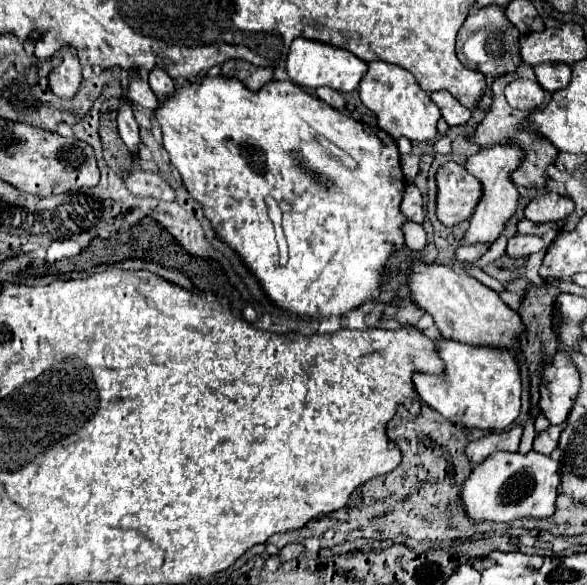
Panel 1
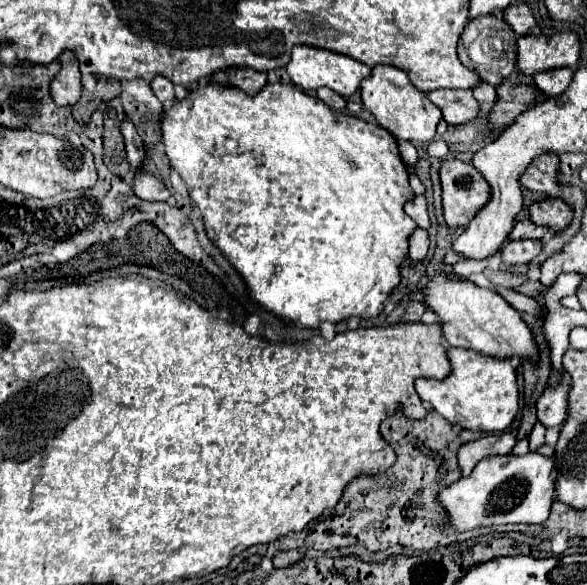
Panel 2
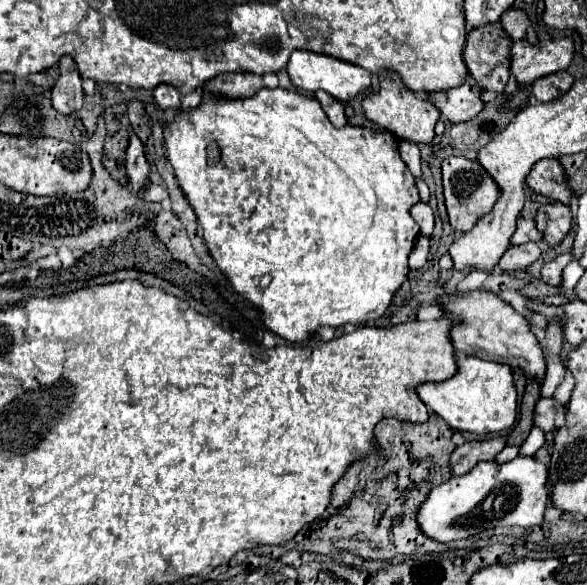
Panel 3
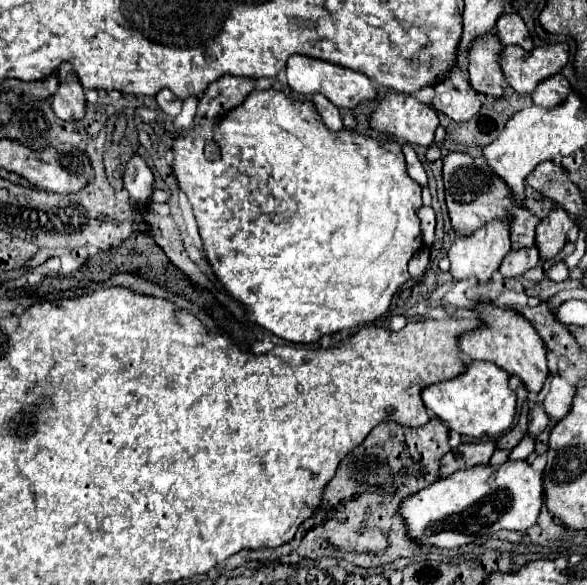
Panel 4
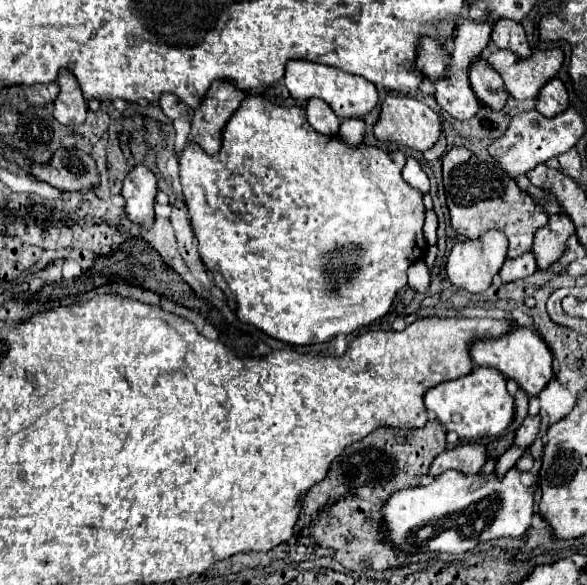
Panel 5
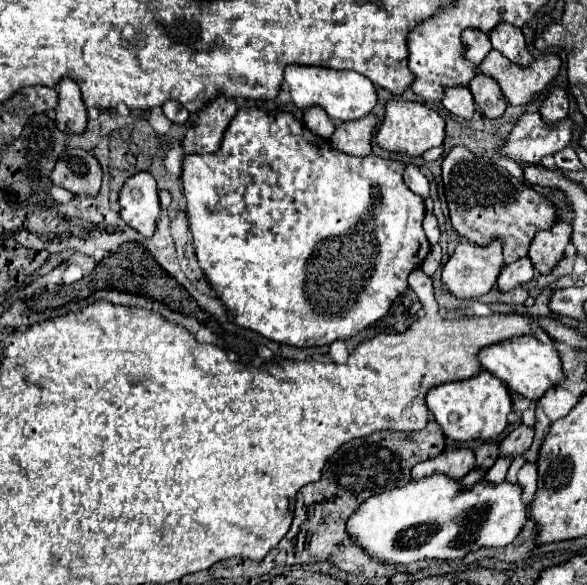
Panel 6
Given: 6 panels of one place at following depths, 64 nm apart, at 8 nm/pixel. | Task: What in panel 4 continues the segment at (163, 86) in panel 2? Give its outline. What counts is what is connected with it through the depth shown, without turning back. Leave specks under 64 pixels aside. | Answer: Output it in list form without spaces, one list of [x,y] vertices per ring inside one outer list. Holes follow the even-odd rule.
[[[164,88],[156,94],[156,102],[168,116],[178,116],[182,110],[182,100],[176,98],[174,92],[168,92],[168,88]]]

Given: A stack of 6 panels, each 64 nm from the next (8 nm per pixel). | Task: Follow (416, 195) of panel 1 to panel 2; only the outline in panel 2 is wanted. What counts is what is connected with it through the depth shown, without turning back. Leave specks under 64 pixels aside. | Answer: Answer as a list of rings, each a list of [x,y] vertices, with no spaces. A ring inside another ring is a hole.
[[[414,196],[414,200],[410,200],[408,204],[404,204],[404,212],[420,228],[428,228],[430,226],[430,218],[428,218],[428,212],[426,212],[426,198],[424,196]]]

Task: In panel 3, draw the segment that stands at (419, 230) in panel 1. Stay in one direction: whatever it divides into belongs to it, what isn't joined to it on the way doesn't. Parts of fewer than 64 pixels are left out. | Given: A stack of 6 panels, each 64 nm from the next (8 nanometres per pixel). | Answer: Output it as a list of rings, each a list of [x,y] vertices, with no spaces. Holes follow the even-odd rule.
[[[418,234],[416,244],[414,244],[412,252],[410,252],[410,268],[422,268],[422,266],[426,264],[428,248],[430,248],[428,242],[430,242],[430,240],[428,240],[424,234]]]

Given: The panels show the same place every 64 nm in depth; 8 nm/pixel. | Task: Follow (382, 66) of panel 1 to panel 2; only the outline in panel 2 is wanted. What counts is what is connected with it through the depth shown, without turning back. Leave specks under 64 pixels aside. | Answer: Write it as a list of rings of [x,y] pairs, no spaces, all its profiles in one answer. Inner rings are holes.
[[[376,66],[370,76],[362,80],[362,104],[374,114],[378,124],[386,128],[396,140],[408,142],[430,142],[436,136],[436,124],[442,118],[440,110],[428,100],[424,92],[420,92],[414,84],[410,84],[408,74],[400,68],[392,66]]]

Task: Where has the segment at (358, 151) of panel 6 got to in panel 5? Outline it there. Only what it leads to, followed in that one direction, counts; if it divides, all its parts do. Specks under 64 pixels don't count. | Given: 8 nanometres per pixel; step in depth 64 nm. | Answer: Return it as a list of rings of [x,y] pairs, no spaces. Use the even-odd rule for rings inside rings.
[[[348,118],[348,120],[342,120],[340,136],[344,136],[344,140],[348,144],[360,144],[364,128],[366,128],[364,120],[360,120],[360,118]]]

